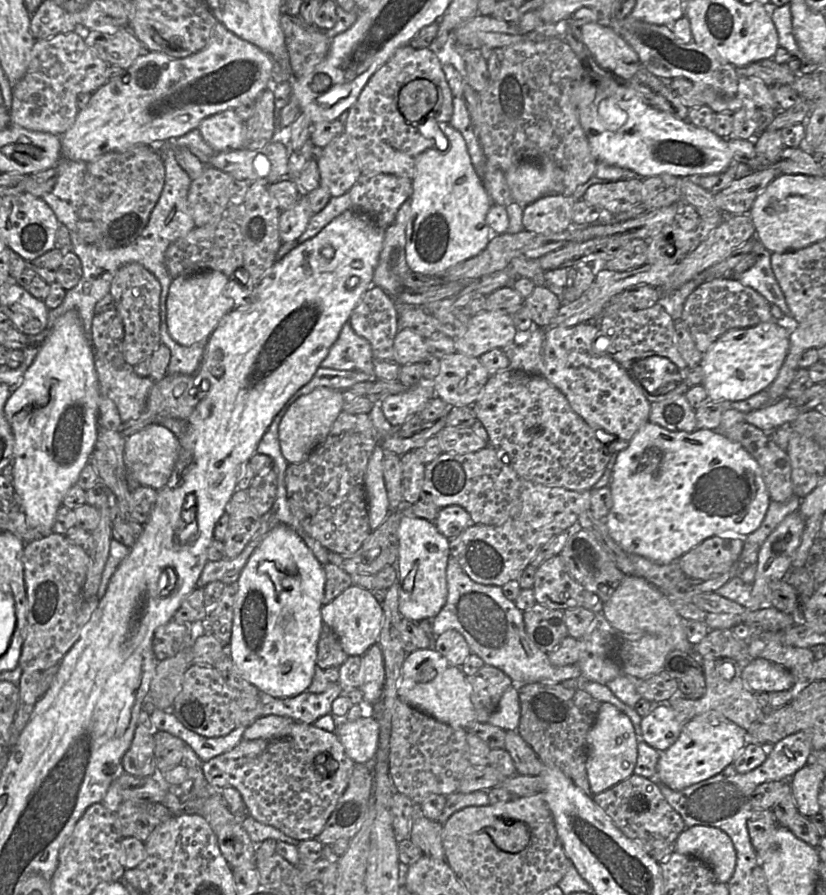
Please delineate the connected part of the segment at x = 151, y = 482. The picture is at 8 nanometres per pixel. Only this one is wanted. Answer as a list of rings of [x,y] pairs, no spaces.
[[[160,423],[150,424],[126,438],[124,461],[131,479],[131,488],[138,485],[160,490],[163,488],[175,467],[179,454],[179,438]]]

